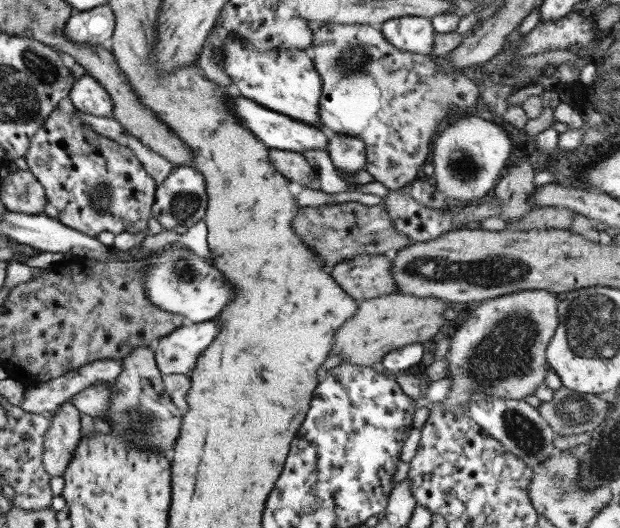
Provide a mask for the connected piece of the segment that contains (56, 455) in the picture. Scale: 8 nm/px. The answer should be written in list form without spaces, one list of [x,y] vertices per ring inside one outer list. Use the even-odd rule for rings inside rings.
[[[69,401],[62,403],[58,411],[49,415],[50,427],[44,438],[43,464],[51,475],[63,476],[75,454],[82,427],[82,413]]]

